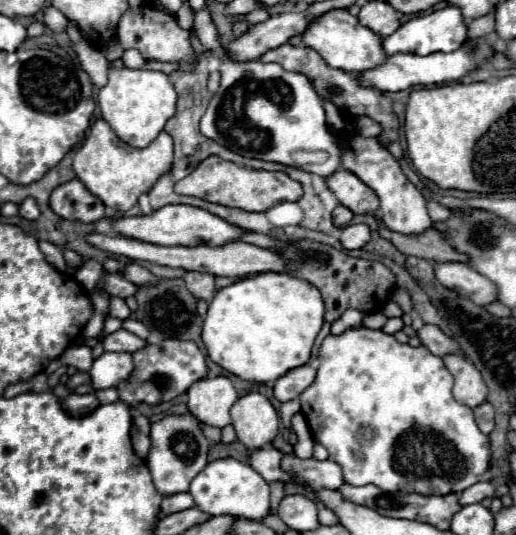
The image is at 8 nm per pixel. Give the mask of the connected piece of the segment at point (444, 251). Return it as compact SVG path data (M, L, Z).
M377 217L377 225L379 225L379 235L391 241L403 255L415 255L415 257L423 257L435 263L467 261L467 255L451 249L449 243L435 229L427 229L419 235L403 235L403 233L389 231L379 217Z

